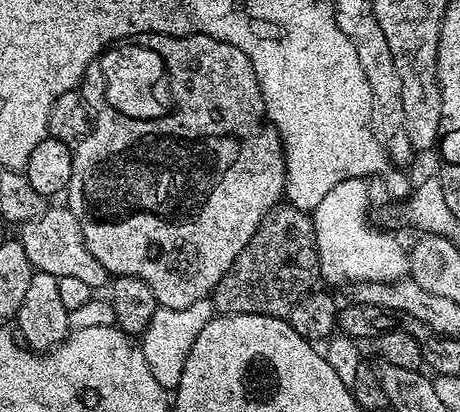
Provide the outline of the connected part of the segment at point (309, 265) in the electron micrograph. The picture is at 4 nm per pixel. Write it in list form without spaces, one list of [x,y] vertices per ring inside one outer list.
[[[291,203],[272,209],[264,217],[264,222],[256,229],[252,238],[243,242],[234,263],[222,275],[210,294],[210,301],[217,305],[221,314],[226,313],[268,313],[271,317],[287,314],[297,304],[300,292],[304,289],[304,280],[318,269],[319,251],[316,250],[316,237],[311,216],[303,209],[297,209]]]

